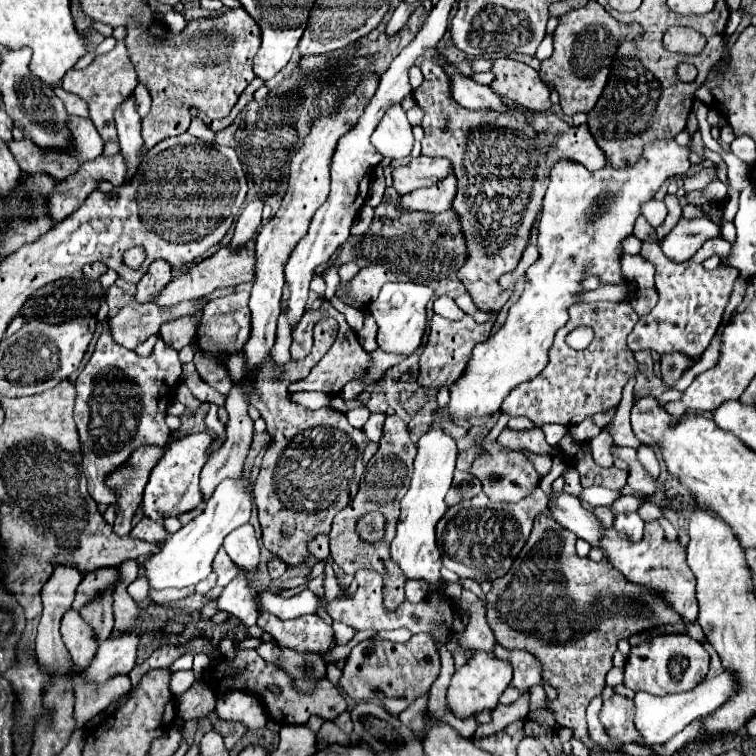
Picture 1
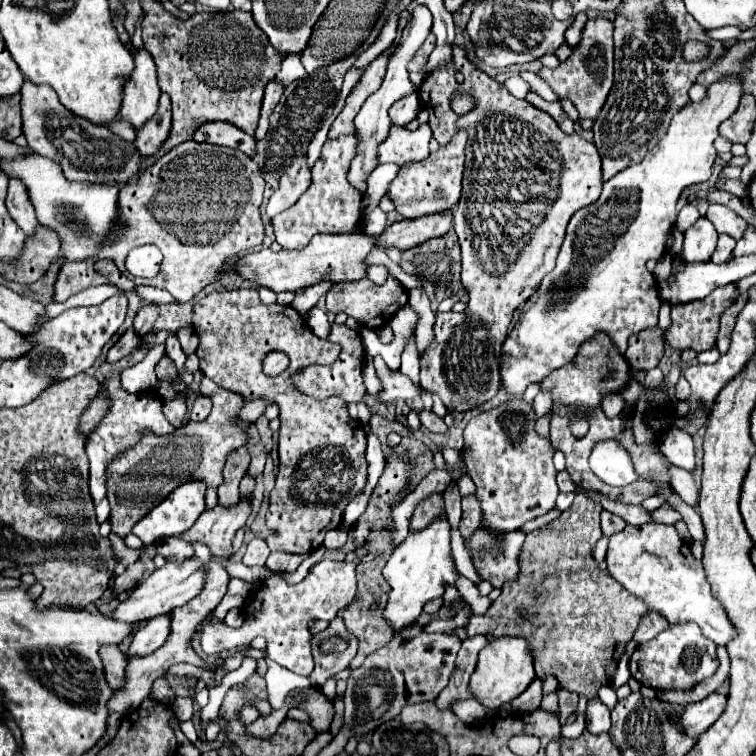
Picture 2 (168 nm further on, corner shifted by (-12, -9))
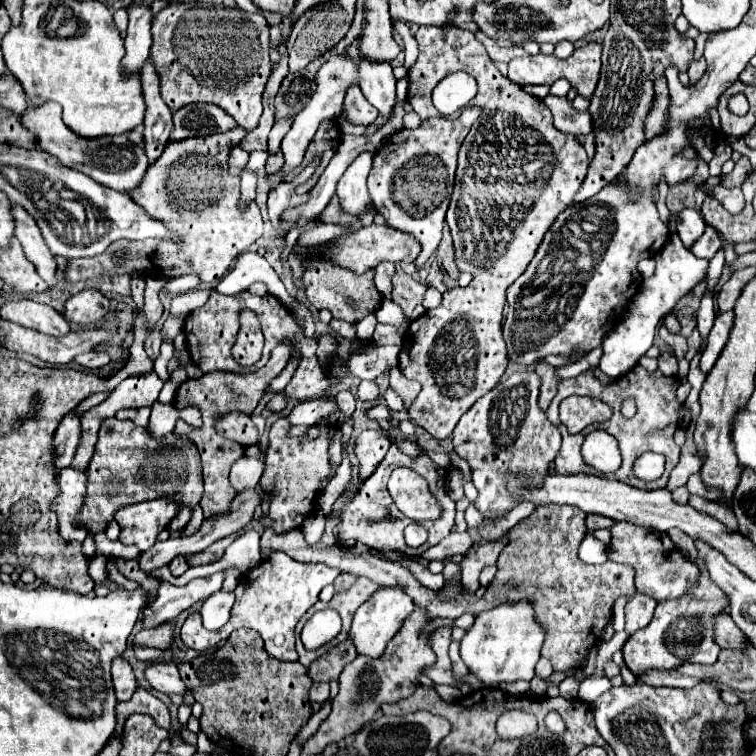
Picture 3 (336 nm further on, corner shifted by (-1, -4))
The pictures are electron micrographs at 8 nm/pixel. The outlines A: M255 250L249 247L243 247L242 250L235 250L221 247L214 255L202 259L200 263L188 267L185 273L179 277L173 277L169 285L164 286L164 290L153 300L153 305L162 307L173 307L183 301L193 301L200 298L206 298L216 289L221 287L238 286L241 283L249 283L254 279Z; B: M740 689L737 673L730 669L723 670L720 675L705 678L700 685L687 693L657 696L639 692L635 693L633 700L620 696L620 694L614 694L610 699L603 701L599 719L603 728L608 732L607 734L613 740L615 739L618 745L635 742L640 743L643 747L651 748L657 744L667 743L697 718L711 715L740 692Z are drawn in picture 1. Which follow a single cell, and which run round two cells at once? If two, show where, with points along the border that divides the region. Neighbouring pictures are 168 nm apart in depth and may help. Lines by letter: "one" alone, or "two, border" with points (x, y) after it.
A: one
B: two, border (633, 700), (633, 725), (637, 733), (636, 739), (638, 742)

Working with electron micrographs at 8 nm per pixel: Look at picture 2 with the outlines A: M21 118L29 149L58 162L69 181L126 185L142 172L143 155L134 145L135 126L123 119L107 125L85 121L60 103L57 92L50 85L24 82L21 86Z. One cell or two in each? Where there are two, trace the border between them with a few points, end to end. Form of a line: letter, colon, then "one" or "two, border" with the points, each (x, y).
A: two, border (107, 125), (108, 128), (133, 143)

